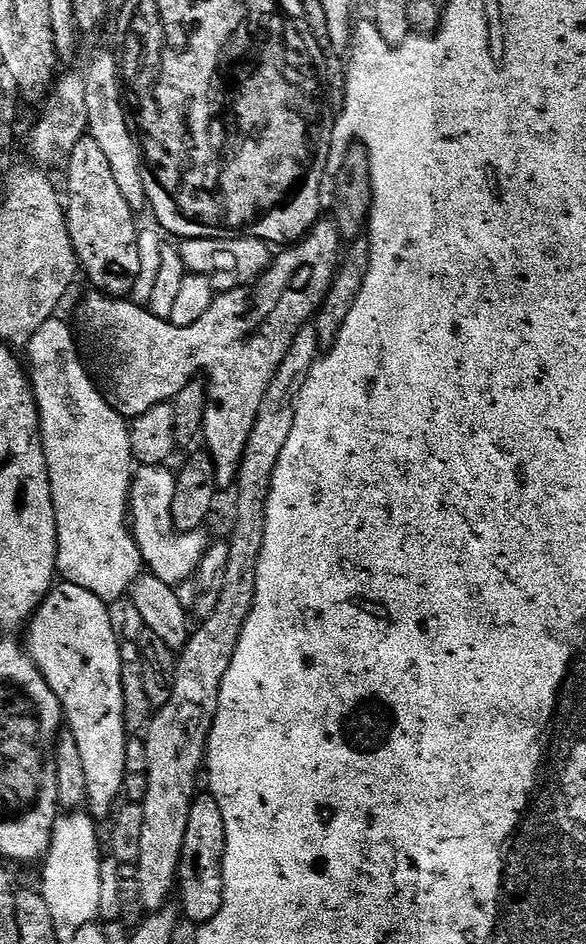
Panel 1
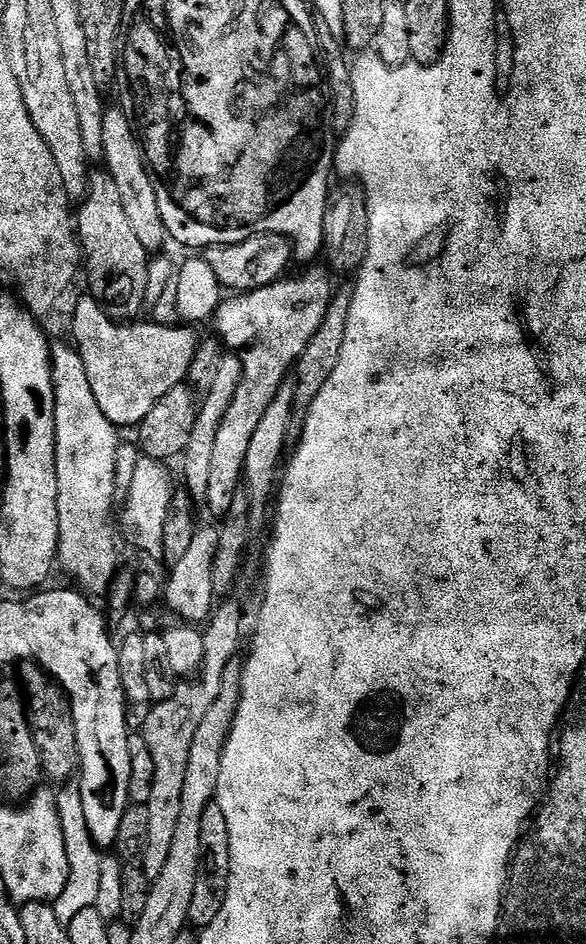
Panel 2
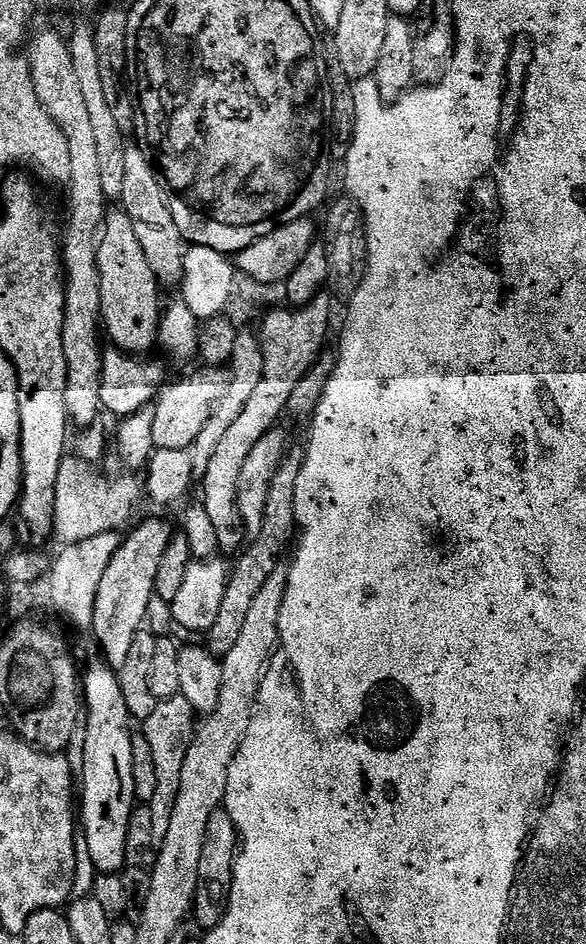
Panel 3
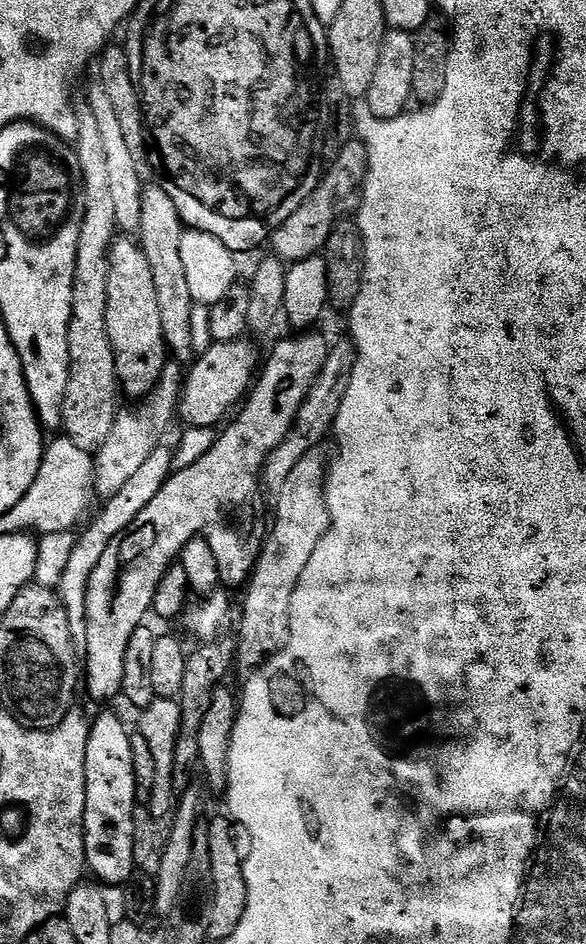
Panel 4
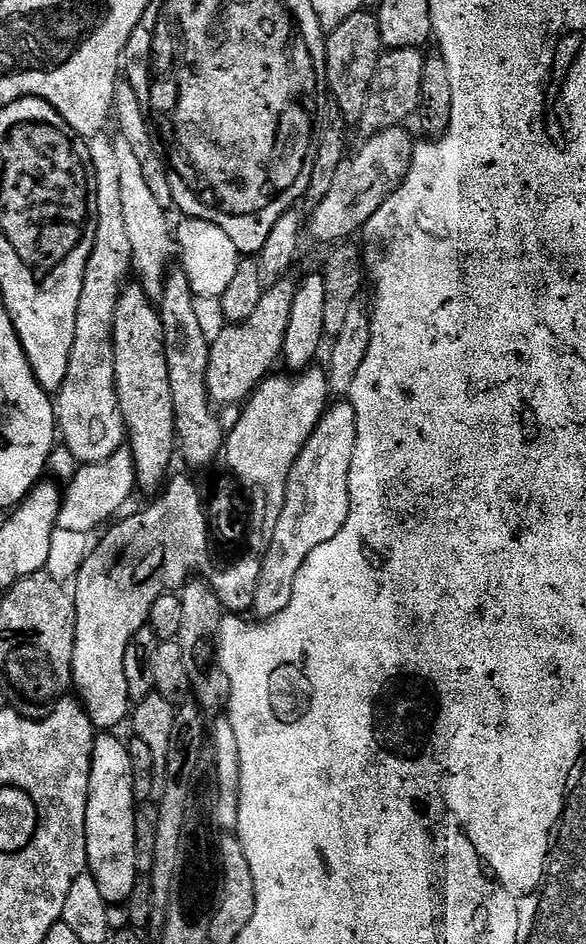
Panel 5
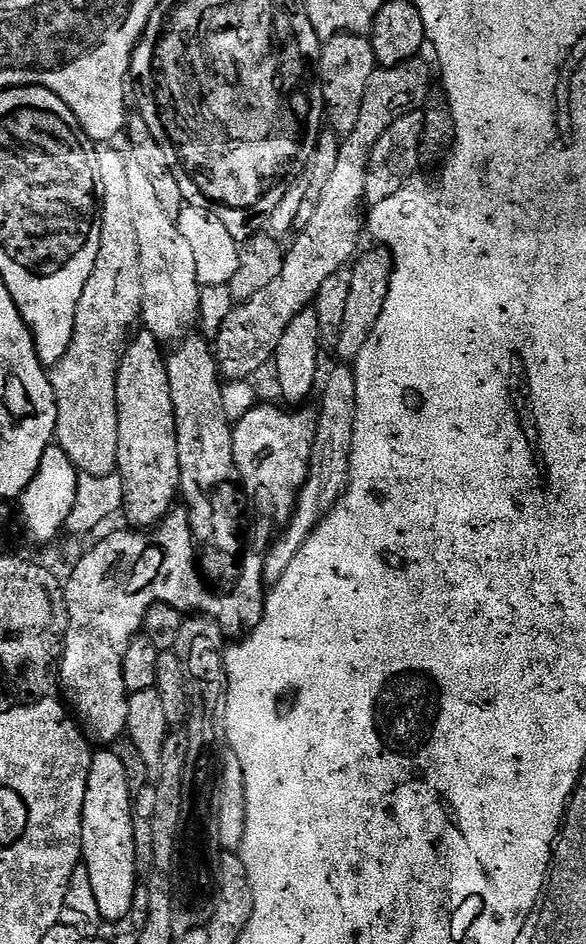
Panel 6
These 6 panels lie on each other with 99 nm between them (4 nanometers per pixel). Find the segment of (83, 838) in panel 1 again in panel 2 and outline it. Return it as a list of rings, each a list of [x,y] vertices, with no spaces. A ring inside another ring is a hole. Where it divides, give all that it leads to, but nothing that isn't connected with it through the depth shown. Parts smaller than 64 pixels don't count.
[[[69,782],[56,792],[58,818],[62,818],[62,838],[66,846],[68,859],[68,881],[62,894],[54,902],[56,916],[59,920],[70,921],[81,910],[93,907],[98,898],[99,864],[102,857],[101,849],[92,841],[90,830],[86,826],[86,814],[82,810],[82,794],[79,783]]]

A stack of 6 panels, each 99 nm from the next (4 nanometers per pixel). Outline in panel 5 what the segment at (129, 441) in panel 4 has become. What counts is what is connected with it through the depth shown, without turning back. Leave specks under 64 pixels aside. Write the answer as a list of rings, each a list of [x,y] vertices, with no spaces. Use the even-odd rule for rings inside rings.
[[[126,446],[119,448],[102,463],[77,467],[66,486],[57,527],[91,535],[98,526],[106,521],[109,523],[118,514],[116,512],[127,502],[137,486],[133,454]]]

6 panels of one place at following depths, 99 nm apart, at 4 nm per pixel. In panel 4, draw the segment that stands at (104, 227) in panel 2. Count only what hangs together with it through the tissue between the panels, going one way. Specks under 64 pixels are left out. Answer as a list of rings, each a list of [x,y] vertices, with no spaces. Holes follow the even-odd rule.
[[[132,238],[113,240],[112,248],[108,252],[108,265],[110,274],[106,282],[106,330],[110,338],[110,346],[114,350],[116,379],[123,395],[125,392],[130,399],[136,400],[134,402],[140,402],[155,390],[164,365],[170,360],[168,345],[164,343],[162,334],[162,317],[158,310],[158,298],[154,294],[154,274],[150,274],[150,262],[146,262],[143,248]]]

